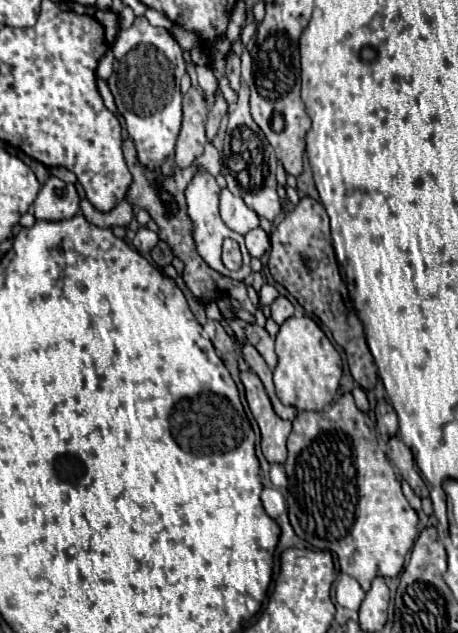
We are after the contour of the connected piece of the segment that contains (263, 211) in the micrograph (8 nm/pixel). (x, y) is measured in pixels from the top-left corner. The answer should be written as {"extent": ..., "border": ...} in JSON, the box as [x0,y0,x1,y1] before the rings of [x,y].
{"extent":[222,49,282,221],"border":[[[245,49],[240,59],[241,86],[238,91],[238,105],[228,115],[228,129],[222,151],[222,175],[228,181],[228,189],[234,195],[238,195],[252,211],[256,211],[258,217],[266,217],[268,221],[274,221],[274,217],[282,211],[280,197],[276,193],[276,155],[250,113],[250,84],[254,82],[252,57]]]}

